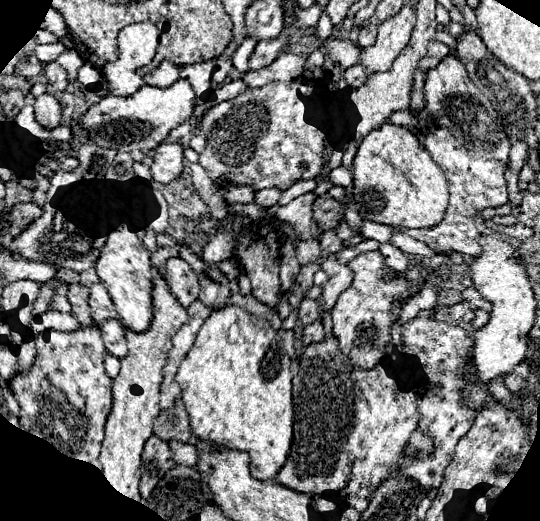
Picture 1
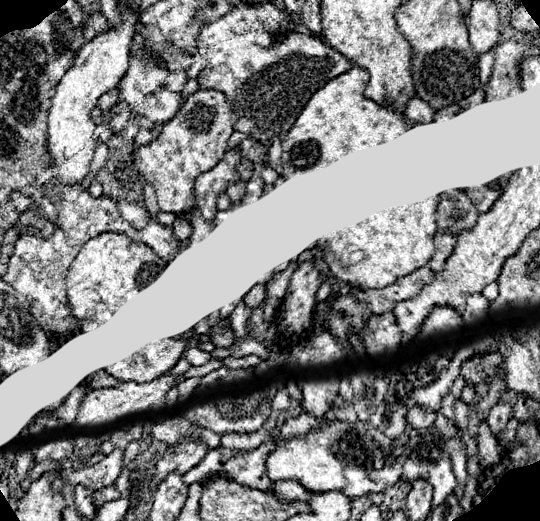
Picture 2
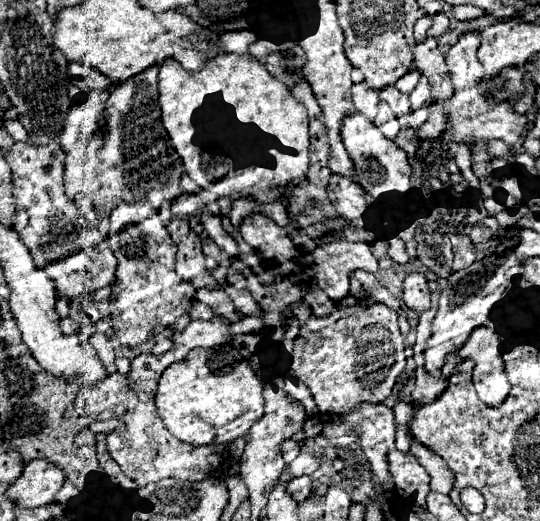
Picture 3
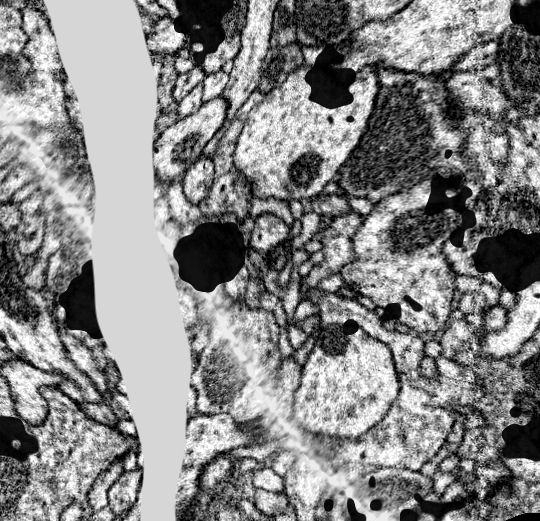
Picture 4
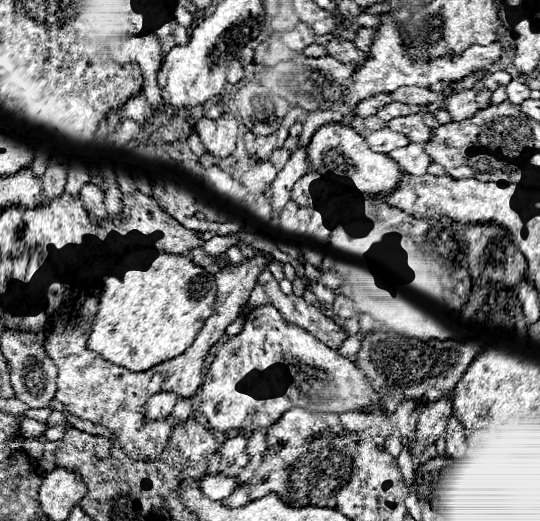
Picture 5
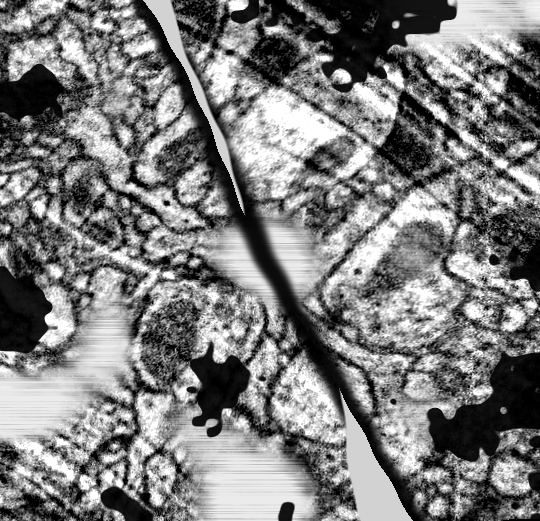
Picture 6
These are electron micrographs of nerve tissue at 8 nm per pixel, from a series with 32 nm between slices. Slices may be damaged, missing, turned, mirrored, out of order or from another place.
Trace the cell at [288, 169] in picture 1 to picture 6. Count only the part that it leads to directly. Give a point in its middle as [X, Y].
[196, 332]

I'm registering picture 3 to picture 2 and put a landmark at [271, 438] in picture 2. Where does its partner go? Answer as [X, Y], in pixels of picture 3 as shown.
[416, 356]

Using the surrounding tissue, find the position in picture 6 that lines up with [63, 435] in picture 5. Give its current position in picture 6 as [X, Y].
[446, 475]

